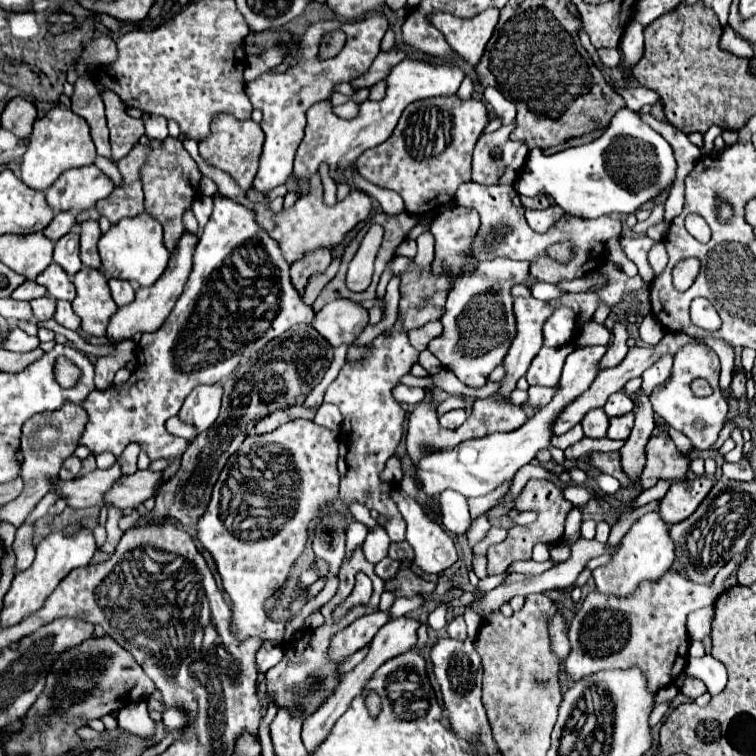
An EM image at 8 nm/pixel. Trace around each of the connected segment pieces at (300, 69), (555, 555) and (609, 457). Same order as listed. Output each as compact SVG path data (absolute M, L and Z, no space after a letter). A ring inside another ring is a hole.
M384 10L374 12L372 16L368 16L364 20L356 20L356 22L340 22L340 20L316 22L298 40L298 46L294 46L292 56L298 58L298 64L294 68L290 68L286 72L268 70L262 76L258 76L256 80L246 82L246 94L252 102L252 106L260 108L264 112L260 126L266 134L264 152L260 156L260 168L254 178L254 190L270 192L276 186L286 182L286 178L292 174L292 162L294 162L296 148L304 138L304 126L306 126L304 114L316 102L328 100L338 82L350 82L350 80L362 76L370 68L376 54L380 52L380 42L382 42L386 28L388 28L388 16ZM334 30L346 32L346 44L334 58L320 60L318 58L320 38L326 32L334 32Z
M560 542L560 544L552 544L550 546L550 556L552 560L558 564L558 562L564 562L570 558L570 546L566 542Z
M594 452L590 456L590 464L598 470L602 470L604 474L610 474L614 478L620 480L620 484L624 488L628 488L628 478L624 476L622 468L620 468L620 454L618 452Z

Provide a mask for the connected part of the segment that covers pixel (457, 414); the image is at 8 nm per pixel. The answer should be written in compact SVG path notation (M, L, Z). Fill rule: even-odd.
M450 410L448 414L442 414L442 416L440 416L440 424L442 424L444 428L454 430L454 428L462 426L462 424L466 422L466 418L468 418L468 412L466 412L466 410Z

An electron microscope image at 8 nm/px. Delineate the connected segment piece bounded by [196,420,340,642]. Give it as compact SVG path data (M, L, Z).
M294 420L280 426L272 434L246 438L242 450L236 452L236 456L232 456L232 460L224 466L214 486L208 508L196 522L196 536L202 546L212 554L216 570L222 578L222 588L230 596L230 630L238 642L244 642L248 638L284 638L284 622L270 620L264 602L284 586L294 560L302 554L306 546L310 526L338 498L338 446L338 436L332 430L318 426L312 420Z

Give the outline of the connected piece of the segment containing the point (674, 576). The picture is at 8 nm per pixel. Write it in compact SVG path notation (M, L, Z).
M732 558L719 570L712 586L694 584L682 572L668 570L654 582L640 582L638 590L626 598L598 594L598 590L590 592L570 622L570 654L564 662L566 686L598 670L626 670L628 666L638 666L648 676L652 690L672 684L686 668L686 652L690 646L686 628L688 614L712 604L716 594L724 591L726 578L737 569L738 561Z

